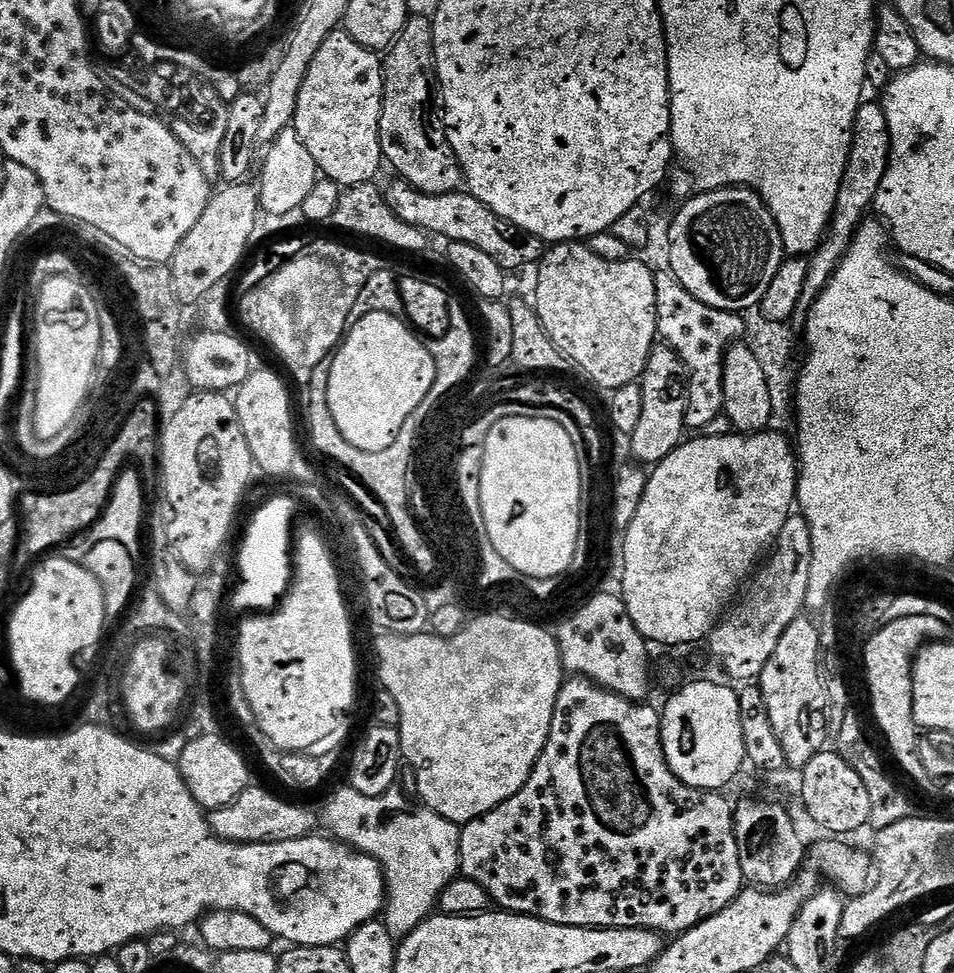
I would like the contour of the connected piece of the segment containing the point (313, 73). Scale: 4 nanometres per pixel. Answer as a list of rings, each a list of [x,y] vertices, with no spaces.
[[[337,30],[322,42],[322,50],[314,54],[302,94],[298,94],[298,110],[294,127],[302,146],[310,150],[317,169],[341,189],[371,184],[380,172],[384,151],[380,141],[380,119],[384,101],[384,66],[373,49],[354,42],[352,35]]]

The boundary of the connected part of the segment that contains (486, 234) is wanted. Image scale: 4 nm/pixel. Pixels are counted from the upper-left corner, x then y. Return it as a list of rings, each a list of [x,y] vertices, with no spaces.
[[[402,179],[393,181],[389,188],[383,189],[384,201],[390,210],[394,210],[394,214],[398,214],[398,218],[402,218],[402,222],[410,222],[410,226],[418,226],[433,237],[445,236],[448,242],[466,242],[470,246],[478,246],[478,250],[490,254],[494,262],[504,268],[505,273],[512,274],[527,264],[535,265],[545,254],[545,241],[506,222],[467,190],[450,194],[426,194]]]

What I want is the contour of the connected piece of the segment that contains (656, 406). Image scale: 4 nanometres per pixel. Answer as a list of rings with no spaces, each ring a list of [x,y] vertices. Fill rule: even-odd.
[[[657,343],[646,362],[644,375],[639,381],[642,390],[642,418],[630,437],[633,461],[644,466],[655,466],[666,459],[679,444],[684,443],[689,375],[688,367],[682,357],[667,344]]]

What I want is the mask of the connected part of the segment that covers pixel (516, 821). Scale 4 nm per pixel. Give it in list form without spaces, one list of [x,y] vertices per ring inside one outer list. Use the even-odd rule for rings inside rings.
[[[572,676],[565,679],[563,686],[558,694],[558,702],[554,706],[554,718],[550,722],[550,734],[546,746],[542,750],[542,754],[538,758],[538,762],[534,766],[534,770],[530,774],[528,781],[522,786],[522,790],[518,790],[518,794],[514,794],[506,802],[502,802],[494,810],[490,810],[486,814],[482,814],[476,820],[471,820],[469,824],[460,828],[460,871],[459,875],[466,880],[478,882],[478,886],[482,886],[482,890],[488,892],[488,899],[497,909],[505,912],[515,912],[518,916],[536,916],[539,920],[545,920],[551,924],[561,924],[562,926],[574,926],[575,928],[649,928],[661,934],[679,934],[688,932],[694,926],[698,926],[706,918],[710,918],[714,914],[718,914],[726,906],[730,906],[730,902],[734,902],[734,898],[738,898],[746,887],[746,881],[742,874],[742,858],[738,850],[738,842],[736,841],[736,818],[734,815],[733,801],[728,801],[724,797],[725,793],[720,790],[709,790],[706,788],[695,788],[694,786],[686,786],[678,777],[670,770],[670,766],[664,757],[664,747],[662,746],[662,734],[660,733],[660,717],[661,713],[651,708],[648,702],[633,702],[622,698],[618,694],[608,692],[605,688],[600,687],[593,680],[587,680],[585,676]]]

